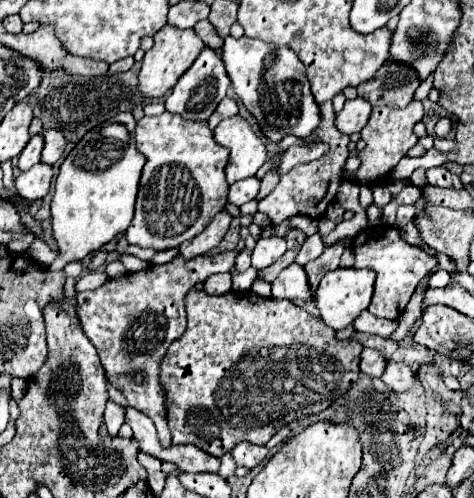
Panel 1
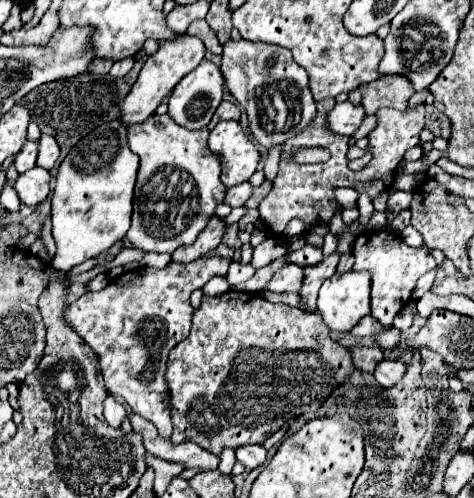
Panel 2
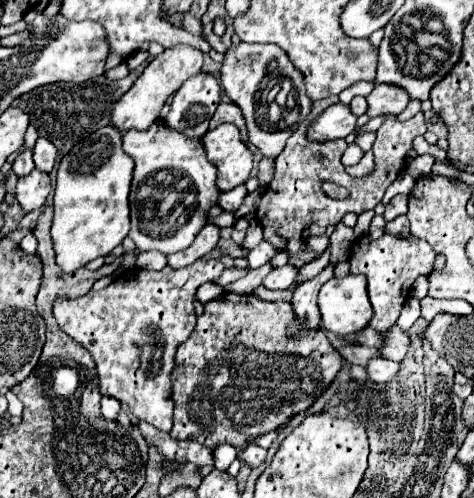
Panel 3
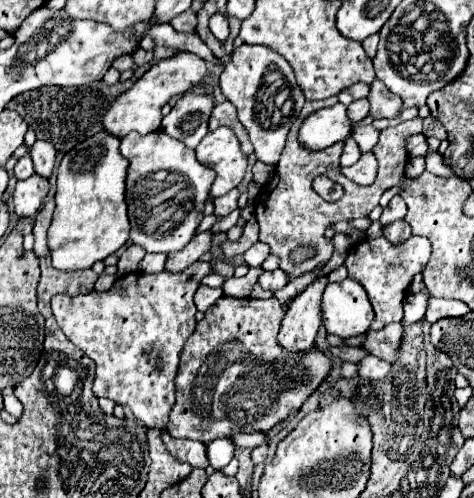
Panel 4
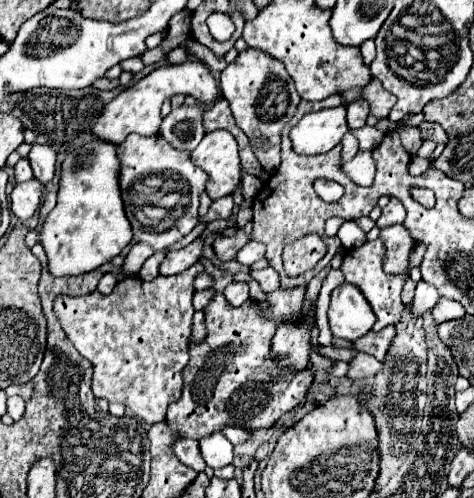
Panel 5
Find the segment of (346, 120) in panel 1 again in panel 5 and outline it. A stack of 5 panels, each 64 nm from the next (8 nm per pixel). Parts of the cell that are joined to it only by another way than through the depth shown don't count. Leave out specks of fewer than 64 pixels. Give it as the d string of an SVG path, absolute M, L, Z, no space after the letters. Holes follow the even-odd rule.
M346 106L310 112L290 130L292 150L304 156L324 154L334 148L346 132Z

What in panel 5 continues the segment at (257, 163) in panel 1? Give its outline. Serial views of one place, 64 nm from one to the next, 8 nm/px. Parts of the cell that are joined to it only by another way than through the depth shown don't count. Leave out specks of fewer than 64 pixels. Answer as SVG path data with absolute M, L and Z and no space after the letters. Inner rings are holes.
M208 132L202 142L190 152L190 158L208 174L206 194L212 200L228 196L240 184L238 146L230 132Z

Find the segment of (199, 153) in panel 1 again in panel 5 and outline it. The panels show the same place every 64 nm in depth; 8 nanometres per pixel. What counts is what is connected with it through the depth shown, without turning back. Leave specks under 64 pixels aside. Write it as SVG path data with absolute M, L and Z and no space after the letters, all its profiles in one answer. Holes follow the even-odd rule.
M130 134L118 148L116 156L120 156L120 192L126 216L132 224L132 232L140 242L150 244L154 250L166 250L166 246L184 238L198 224L198 198L204 192L204 184L208 176L202 168L194 166L190 160L190 152L180 152L172 148L162 136L138 136Z

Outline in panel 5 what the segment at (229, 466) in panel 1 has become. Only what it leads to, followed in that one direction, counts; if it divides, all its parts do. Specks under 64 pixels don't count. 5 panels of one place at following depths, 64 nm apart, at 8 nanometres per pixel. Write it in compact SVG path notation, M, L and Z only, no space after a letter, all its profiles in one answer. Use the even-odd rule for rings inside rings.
M214 432L212 436L204 436L204 440L198 442L200 446L200 454L204 458L204 462L210 468L224 468L228 464L232 464L232 444L228 442L228 438L222 432Z

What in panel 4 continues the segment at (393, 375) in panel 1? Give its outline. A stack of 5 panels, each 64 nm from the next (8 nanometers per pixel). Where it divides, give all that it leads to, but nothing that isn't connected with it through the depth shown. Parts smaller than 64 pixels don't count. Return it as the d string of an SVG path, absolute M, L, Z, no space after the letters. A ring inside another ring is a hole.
M368 354L364 360L358 362L358 376L366 378L366 380L378 380L378 378L384 378L390 372L390 368L392 368L390 362L384 362L384 360Z

